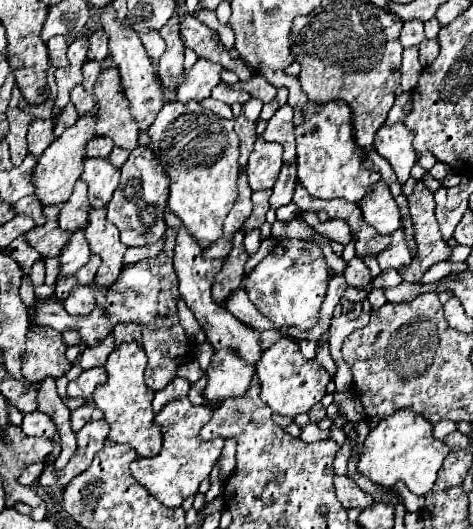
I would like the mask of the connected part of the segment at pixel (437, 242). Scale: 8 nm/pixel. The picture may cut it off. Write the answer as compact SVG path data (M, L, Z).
M419 182L407 200L409 200L411 218L415 224L417 256L413 258L409 268L398 272L403 276L403 280L417 282L425 274L425 270L429 270L429 266L441 260L447 260L451 254L451 248L443 240L439 232L439 224L435 220L433 192L423 182Z

